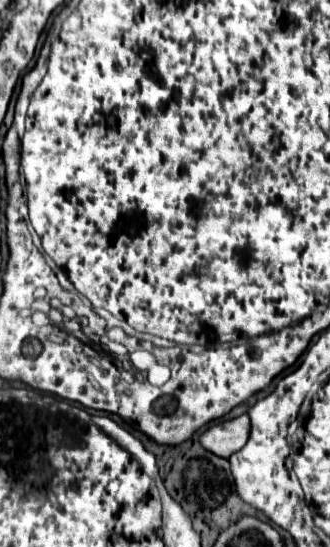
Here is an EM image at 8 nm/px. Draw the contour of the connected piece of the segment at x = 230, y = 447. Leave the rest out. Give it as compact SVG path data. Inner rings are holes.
M241 415L217 425L211 425L199 435L199 443L215 453L217 457L229 459L235 451L239 451L249 439L249 417Z

